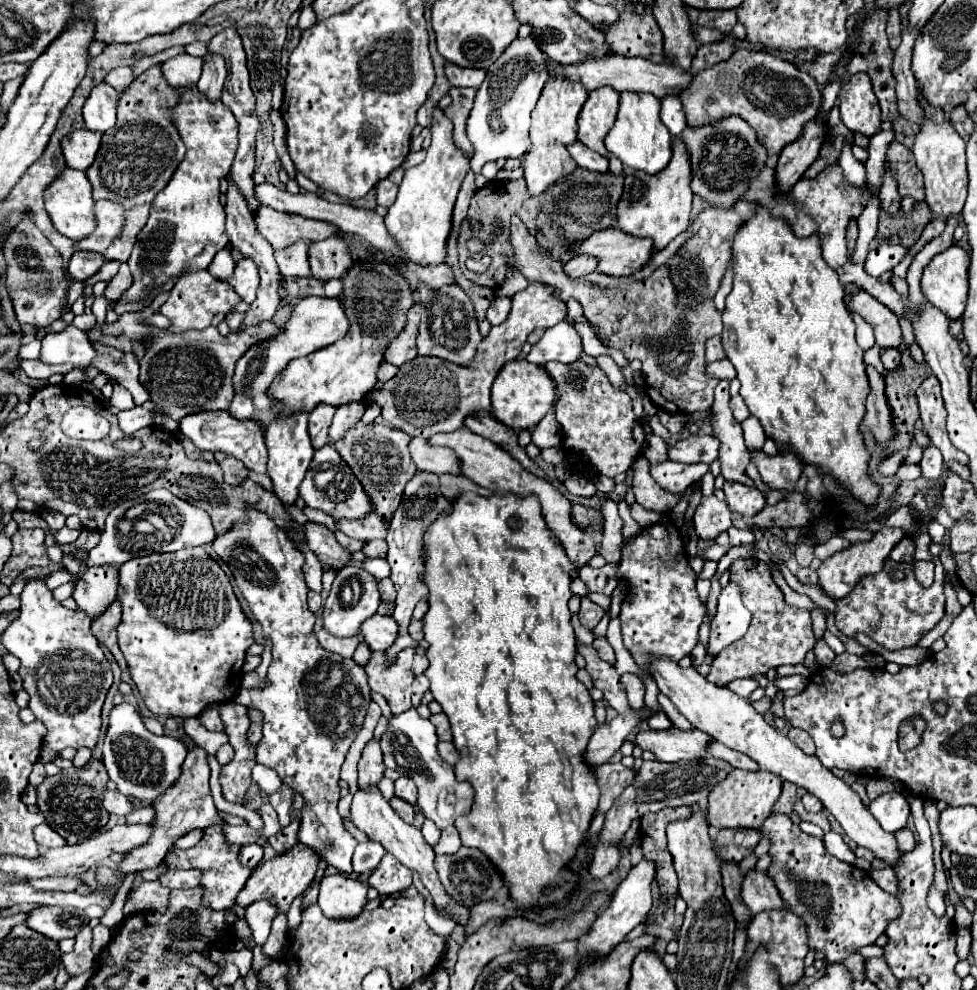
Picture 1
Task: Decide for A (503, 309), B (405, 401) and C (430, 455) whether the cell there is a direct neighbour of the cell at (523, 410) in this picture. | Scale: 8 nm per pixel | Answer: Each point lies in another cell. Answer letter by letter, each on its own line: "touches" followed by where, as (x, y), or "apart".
A: apart
B: touches (495, 379)
C: apart

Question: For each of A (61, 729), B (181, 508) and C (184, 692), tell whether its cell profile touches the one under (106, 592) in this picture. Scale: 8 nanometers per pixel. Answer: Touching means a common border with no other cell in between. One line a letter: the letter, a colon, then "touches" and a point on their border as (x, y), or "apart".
A: touches (85, 612)
B: touches (100, 564)
C: touches (118, 582)

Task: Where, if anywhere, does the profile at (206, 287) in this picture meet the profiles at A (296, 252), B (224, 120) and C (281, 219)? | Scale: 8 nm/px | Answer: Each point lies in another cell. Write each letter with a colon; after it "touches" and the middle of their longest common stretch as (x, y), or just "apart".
A: apart
B: touches (196, 270)
C: apart

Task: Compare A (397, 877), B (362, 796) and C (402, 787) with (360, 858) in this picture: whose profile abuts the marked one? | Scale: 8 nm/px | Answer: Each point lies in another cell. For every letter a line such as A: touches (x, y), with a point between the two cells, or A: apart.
A: touches (379, 861)
B: touches (380, 843)
C: apart

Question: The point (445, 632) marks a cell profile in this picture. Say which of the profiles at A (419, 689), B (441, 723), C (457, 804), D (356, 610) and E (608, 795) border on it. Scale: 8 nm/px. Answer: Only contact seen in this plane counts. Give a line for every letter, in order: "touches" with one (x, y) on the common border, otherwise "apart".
A: touches (428, 680)
B: touches (449, 725)
C: touches (472, 794)
D: apart
E: touches (598, 787)

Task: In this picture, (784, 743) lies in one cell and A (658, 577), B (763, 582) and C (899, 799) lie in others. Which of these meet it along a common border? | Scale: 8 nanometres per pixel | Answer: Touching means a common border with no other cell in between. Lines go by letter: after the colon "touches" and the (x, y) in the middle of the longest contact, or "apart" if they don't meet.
A: touches (660, 656)
B: touches (713, 683)
C: touches (878, 822)

